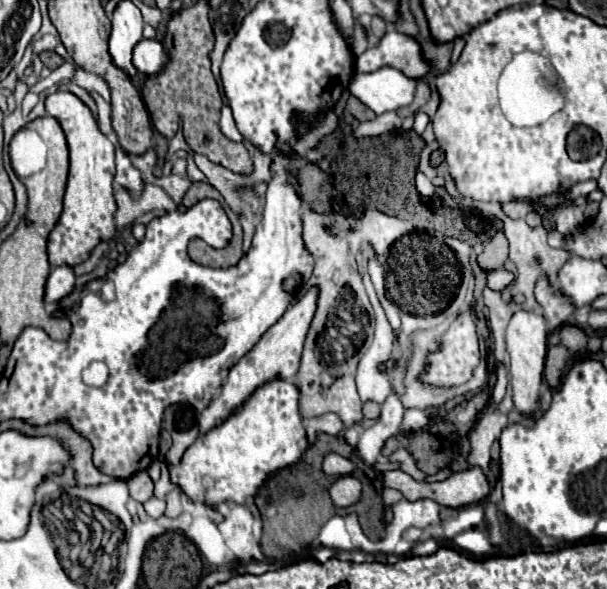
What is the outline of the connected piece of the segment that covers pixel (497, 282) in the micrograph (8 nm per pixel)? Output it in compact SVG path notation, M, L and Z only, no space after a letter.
M495 270L495 272L489 274L487 286L489 286L491 290L501 292L501 290L503 290L507 284L511 284L511 282L513 282L513 274L511 274L511 272L507 272L507 270Z

